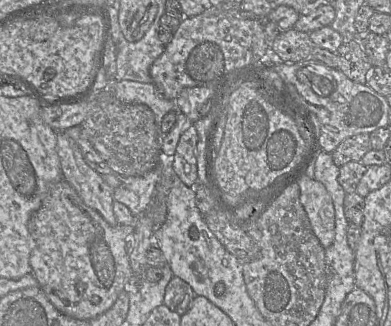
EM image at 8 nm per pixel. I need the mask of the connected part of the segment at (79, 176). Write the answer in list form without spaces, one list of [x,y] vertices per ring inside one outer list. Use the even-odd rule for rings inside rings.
[[[57,132],[56,138],[64,179],[82,201],[96,210],[109,225],[118,225],[113,212],[114,190],[85,162],[78,144],[73,139],[63,132]]]

